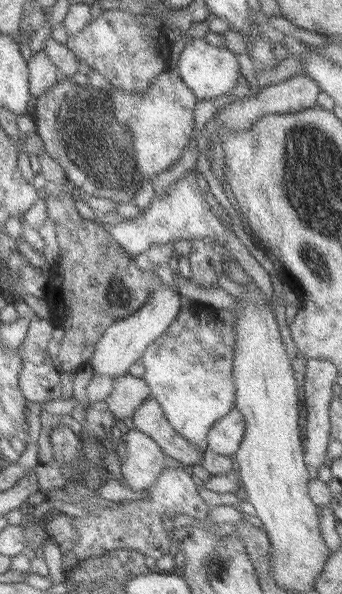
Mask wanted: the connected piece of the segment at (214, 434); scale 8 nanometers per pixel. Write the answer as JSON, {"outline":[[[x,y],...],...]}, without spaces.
{"outline":[[[231,409],[209,427],[205,448],[221,456],[231,456],[237,450],[244,430],[243,416]]]}

